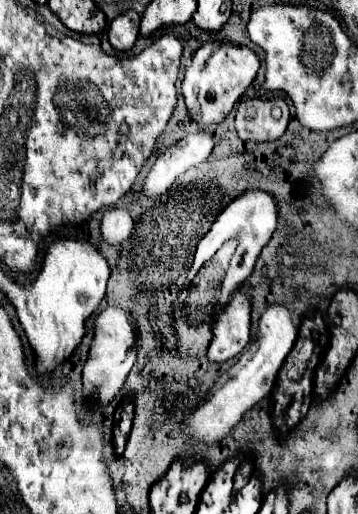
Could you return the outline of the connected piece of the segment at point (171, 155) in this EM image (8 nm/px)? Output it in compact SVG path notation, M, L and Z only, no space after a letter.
M200 130L200 132L184 136L182 140L174 142L172 146L168 146L166 152L158 156L158 160L154 162L150 174L144 182L142 190L146 192L146 196L154 198L154 196L160 196L162 192L166 192L180 174L184 174L188 168L204 162L210 156L214 144L216 144L214 134Z

